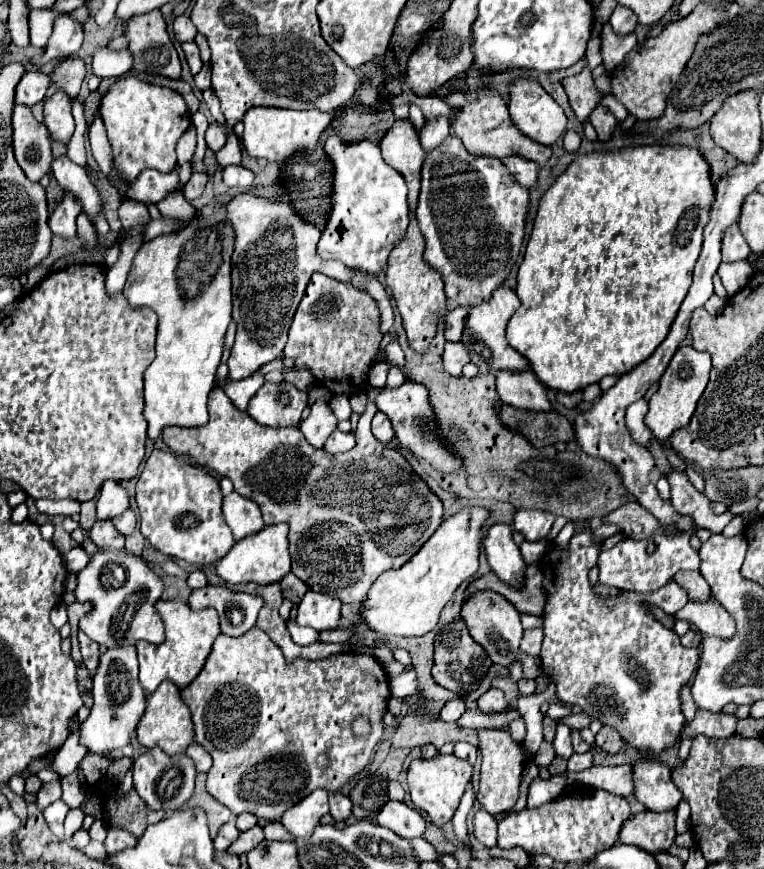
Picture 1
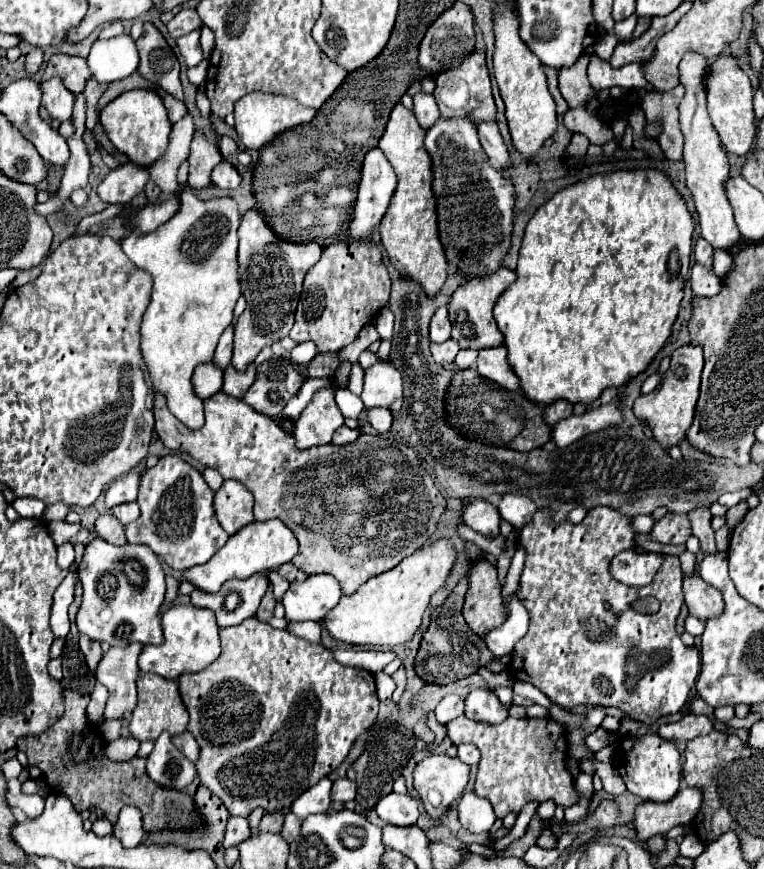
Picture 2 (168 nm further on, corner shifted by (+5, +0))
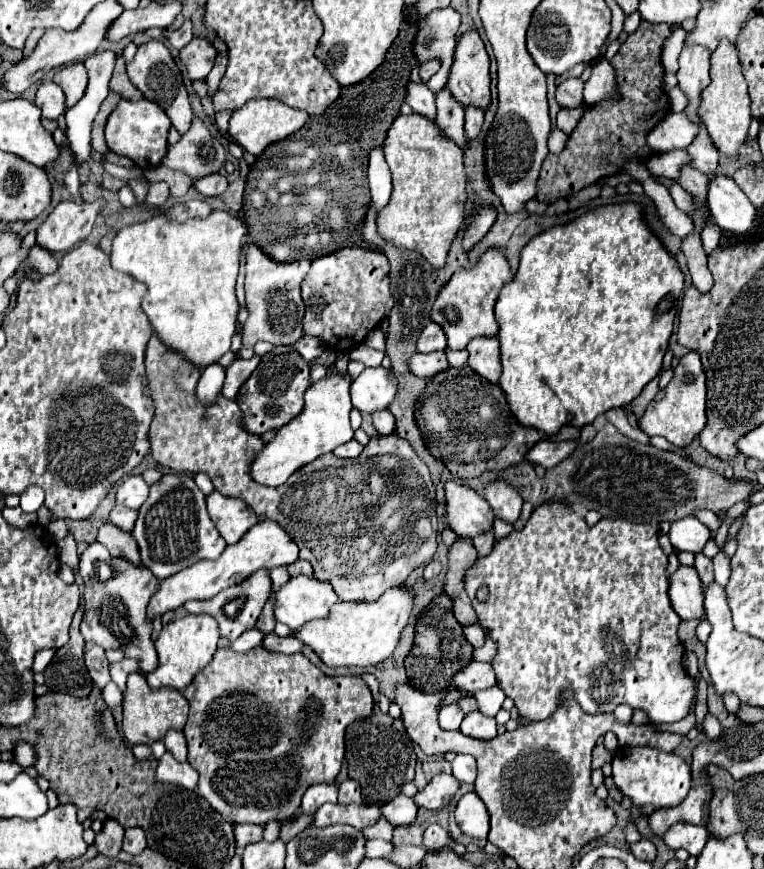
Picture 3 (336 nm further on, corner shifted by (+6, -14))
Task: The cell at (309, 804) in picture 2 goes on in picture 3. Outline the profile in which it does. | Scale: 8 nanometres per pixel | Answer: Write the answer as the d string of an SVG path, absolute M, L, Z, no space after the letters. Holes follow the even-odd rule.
M313 784L309 786L309 790L305 792L305 798L303 798L303 812L315 812L317 808L321 808L323 804L327 802L337 802L337 784Z

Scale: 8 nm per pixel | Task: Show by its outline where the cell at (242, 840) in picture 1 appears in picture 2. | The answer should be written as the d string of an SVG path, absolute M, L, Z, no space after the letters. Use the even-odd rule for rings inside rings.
M266 814L264 818L262 818L262 822L260 822L260 826L258 826L258 830L256 832L280 832L280 828L282 828L282 820L284 820L284 816L282 814Z

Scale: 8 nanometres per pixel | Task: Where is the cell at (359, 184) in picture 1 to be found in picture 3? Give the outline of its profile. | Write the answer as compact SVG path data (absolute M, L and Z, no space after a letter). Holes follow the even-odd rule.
M383 148L371 150L367 178L369 178L369 190L371 190L371 198L373 198L375 208L383 210L389 202L389 196L391 196L391 174L389 174L389 166L387 166Z

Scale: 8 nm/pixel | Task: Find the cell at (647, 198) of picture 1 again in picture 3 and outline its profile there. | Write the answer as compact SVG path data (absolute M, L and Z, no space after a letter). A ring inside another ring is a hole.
M615 204L615 206L603 206L597 208L583 218L577 218L565 226L555 226L539 236L535 236L521 252L521 266L515 274L515 278L505 284L499 292L495 304L495 318L499 326L497 338L501 344L501 378L499 386L505 392L507 404L515 418L529 428L541 430L549 436L557 434L563 426L575 426L581 428L585 424L591 424L601 412L607 412L611 408L625 408L639 392L659 374L663 366L663 356L667 350L669 336L673 332L673 322L677 316L677 306L683 294L683 272L677 266L677 260L661 246L661 242L653 236L653 232L645 226L641 218L641 206L639 204Z

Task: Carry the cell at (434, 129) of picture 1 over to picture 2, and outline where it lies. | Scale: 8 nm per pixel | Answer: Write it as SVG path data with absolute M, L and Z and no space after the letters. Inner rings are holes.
M418 92L418 94L414 96L414 114L416 114L416 118L418 118L418 124L420 124L424 130L428 130L428 128L434 124L434 120L440 118L440 112L438 112L438 106L436 106L434 96L432 96L432 94L422 94L422 92Z

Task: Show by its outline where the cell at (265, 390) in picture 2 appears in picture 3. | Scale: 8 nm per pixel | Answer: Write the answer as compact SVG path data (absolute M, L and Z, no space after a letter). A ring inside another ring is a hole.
M273 346L271 352L261 356L257 370L247 378L237 395L243 413L242 426L248 432L261 435L261 422L265 430L277 430L293 420L303 410L303 394L309 388L309 364L293 346Z

